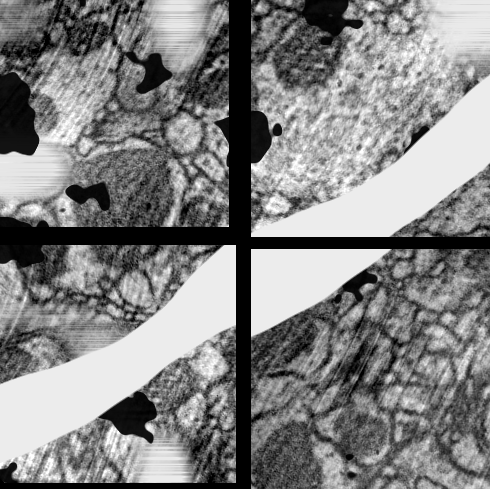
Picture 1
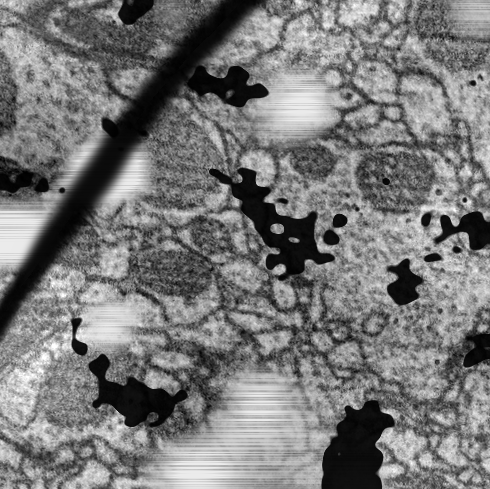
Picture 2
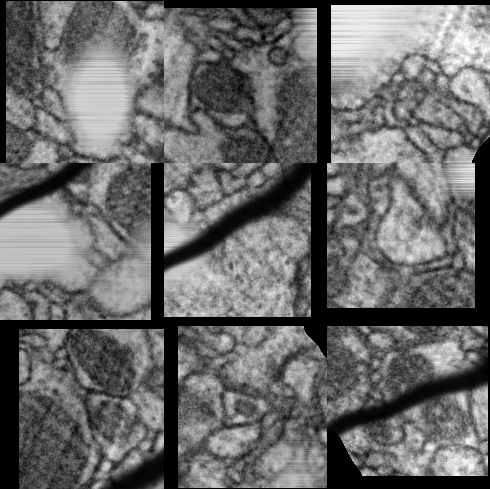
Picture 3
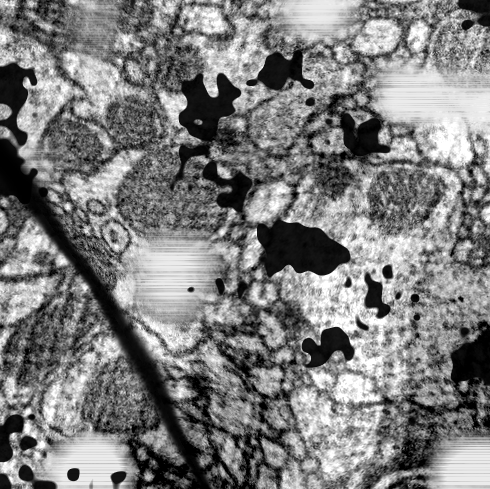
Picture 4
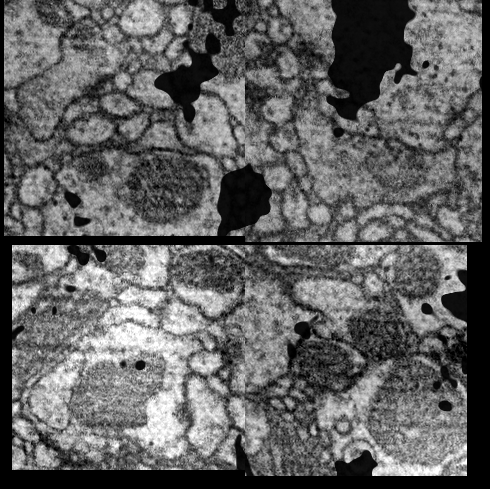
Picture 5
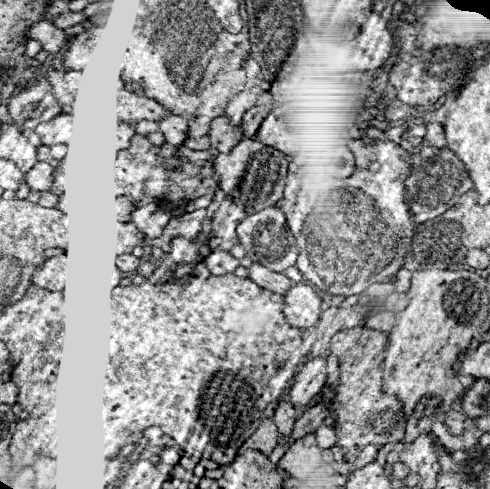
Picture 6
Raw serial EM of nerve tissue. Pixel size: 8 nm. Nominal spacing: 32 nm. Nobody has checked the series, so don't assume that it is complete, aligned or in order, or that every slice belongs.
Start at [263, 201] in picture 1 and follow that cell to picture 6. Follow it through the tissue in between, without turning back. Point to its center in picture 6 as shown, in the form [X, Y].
[220, 264]

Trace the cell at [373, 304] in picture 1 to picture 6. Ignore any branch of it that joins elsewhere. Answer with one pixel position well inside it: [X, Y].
[151, 219]

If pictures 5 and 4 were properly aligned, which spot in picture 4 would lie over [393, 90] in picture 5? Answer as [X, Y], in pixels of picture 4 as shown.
[389, 351]

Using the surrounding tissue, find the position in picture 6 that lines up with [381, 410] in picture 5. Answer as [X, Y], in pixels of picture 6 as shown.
[371, 206]

